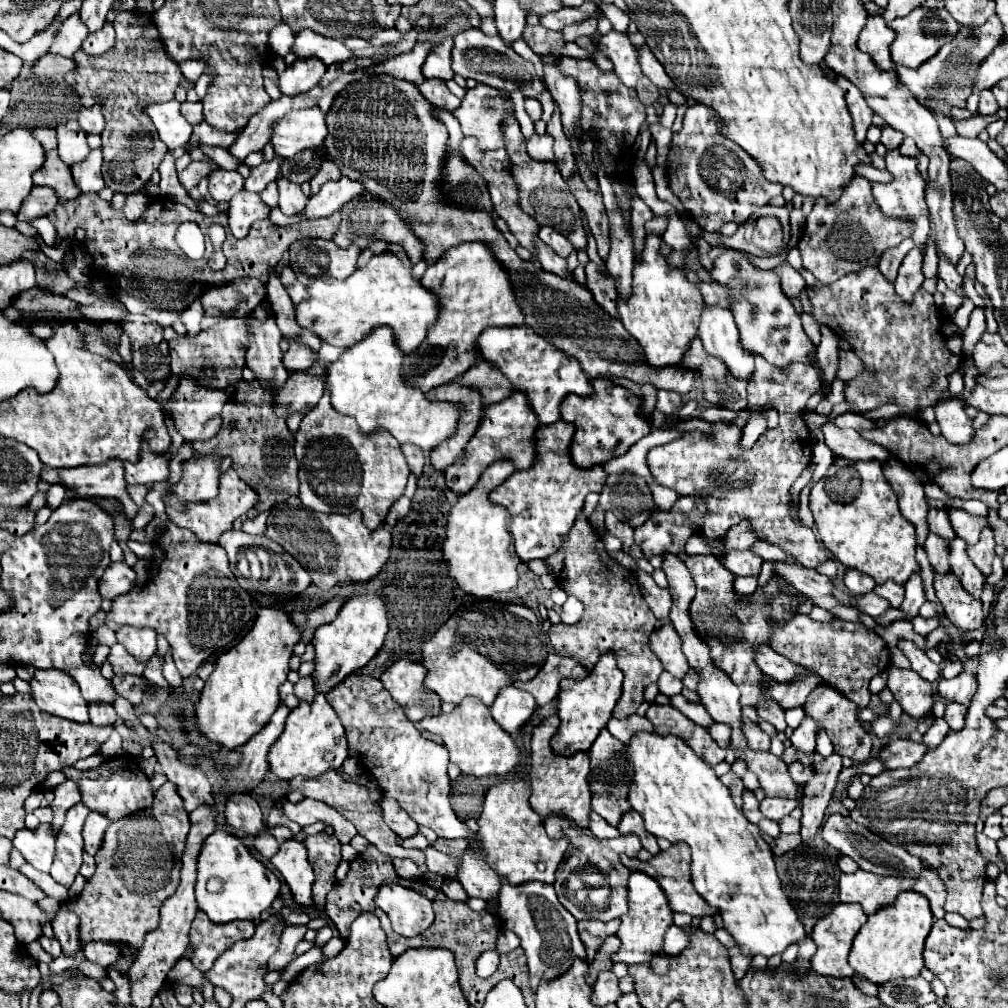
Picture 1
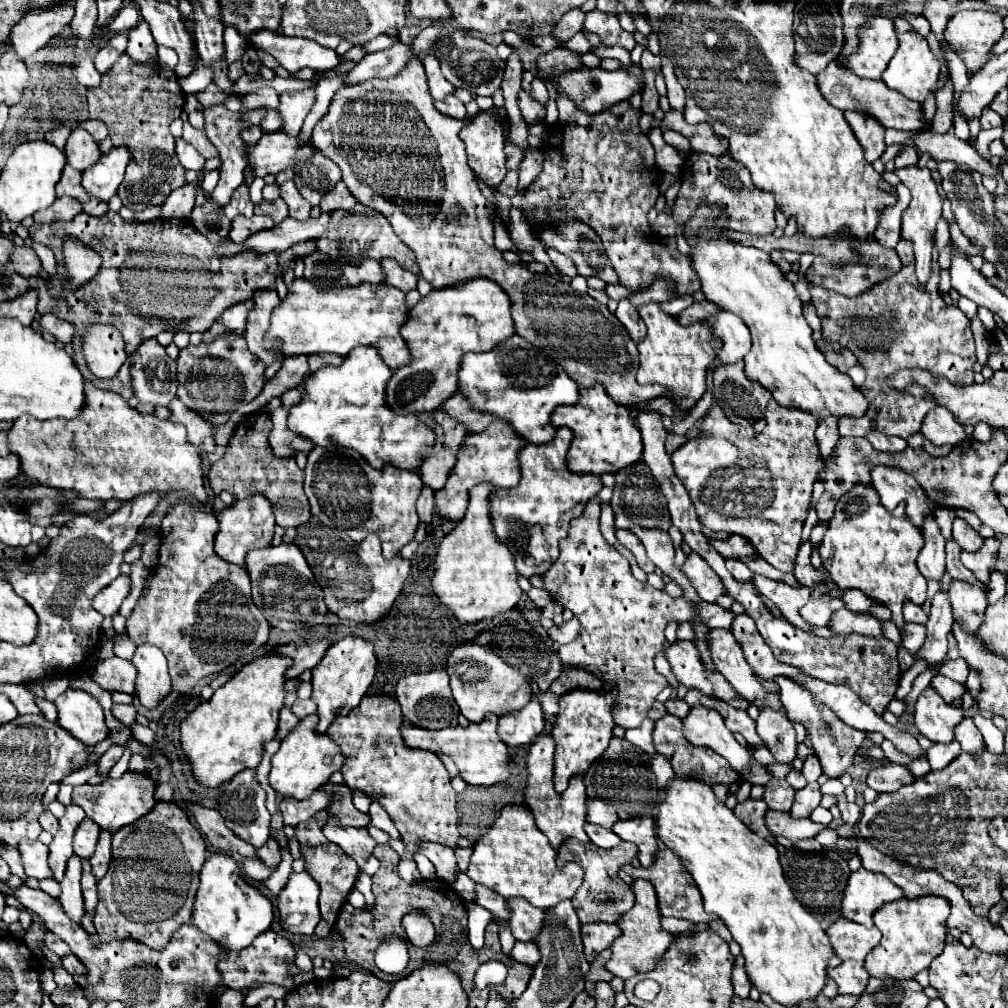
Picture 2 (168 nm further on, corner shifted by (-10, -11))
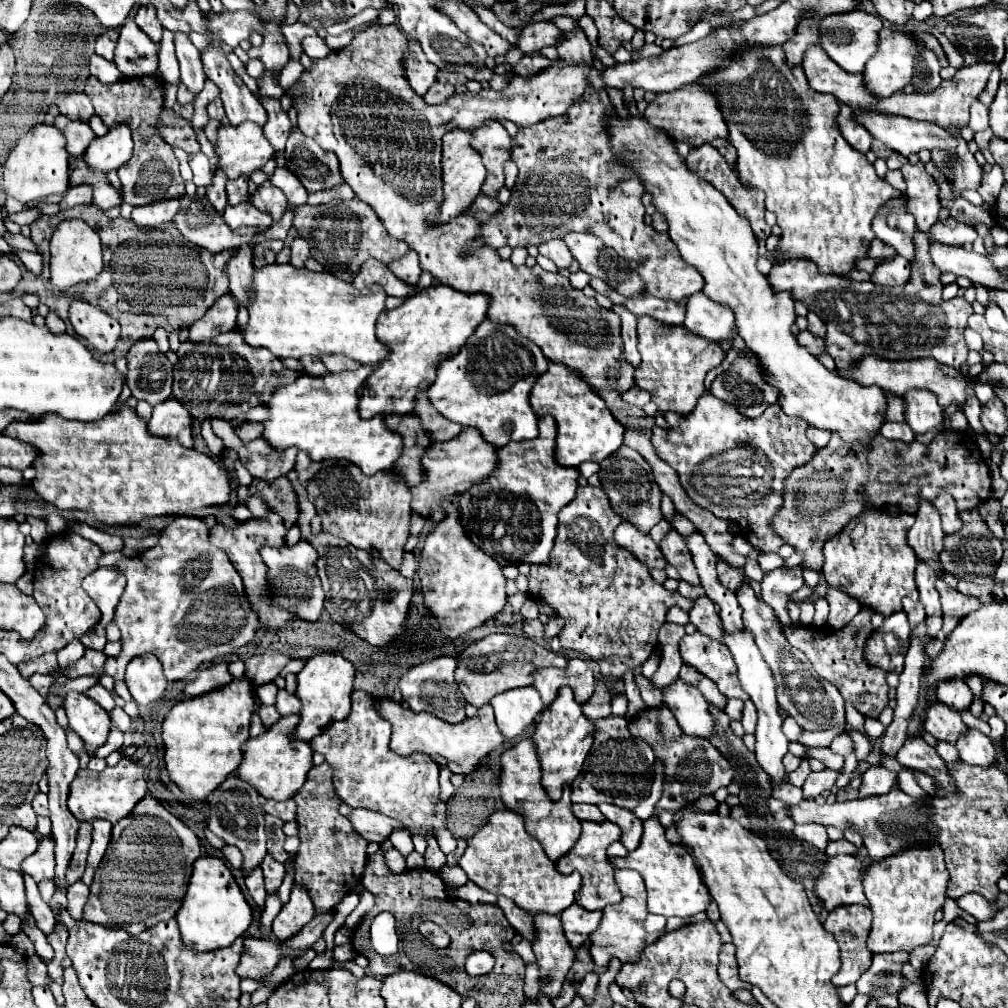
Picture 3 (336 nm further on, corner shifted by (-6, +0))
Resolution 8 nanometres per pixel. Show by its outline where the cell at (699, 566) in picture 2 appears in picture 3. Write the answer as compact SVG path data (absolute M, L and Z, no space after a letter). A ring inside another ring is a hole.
M671 531L661 541L661 551L665 559L679 571L681 579L685 579L691 585L699 585L699 575L695 573L695 563L691 561L691 553L687 553L687 545L683 545L683 535L677 531Z

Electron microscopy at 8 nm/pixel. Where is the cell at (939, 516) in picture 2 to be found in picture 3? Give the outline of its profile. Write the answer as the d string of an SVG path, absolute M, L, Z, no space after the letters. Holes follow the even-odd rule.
M985 521L973 523L973 527L961 529L955 535L945 535L945 547L939 555L939 563L943 565L945 571L953 573L955 577L961 577L965 581L973 581L973 583L993 583L995 581L995 569L1001 561L1003 549L1001 549L1001 541L995 539L987 527Z

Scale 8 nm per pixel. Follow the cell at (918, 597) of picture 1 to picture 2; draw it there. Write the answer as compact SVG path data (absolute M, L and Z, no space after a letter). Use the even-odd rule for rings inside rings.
M903 624L901 628L901 646L909 652L915 654L919 650L919 644L925 640L925 626L923 624Z

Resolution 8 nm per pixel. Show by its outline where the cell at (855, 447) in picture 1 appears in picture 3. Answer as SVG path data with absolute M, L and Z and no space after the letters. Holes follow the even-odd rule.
M919 501L919 509L915 513L915 525L907 533L907 543L913 547L919 559L925 559L937 575L941 575L939 551L943 549L943 529L937 509L931 501Z

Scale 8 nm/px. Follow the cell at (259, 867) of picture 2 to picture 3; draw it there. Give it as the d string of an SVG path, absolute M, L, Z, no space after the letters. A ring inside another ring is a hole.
M225 845L225 847L223 847L223 855L225 855L225 859L227 859L235 869L241 869L241 853L239 853L239 849L235 849L233 845Z

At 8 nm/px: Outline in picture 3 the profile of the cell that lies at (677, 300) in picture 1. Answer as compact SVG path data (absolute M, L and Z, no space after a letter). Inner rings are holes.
M647 315L639 317L637 335L641 353L641 365L635 369L637 387L649 391L661 411L691 413L705 391L705 373L725 359L721 345L717 341L707 341L705 337L695 337L695 333L687 333L685 325L665 325Z

